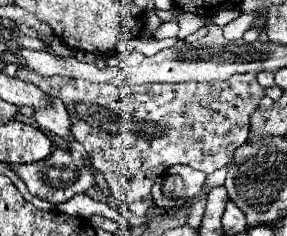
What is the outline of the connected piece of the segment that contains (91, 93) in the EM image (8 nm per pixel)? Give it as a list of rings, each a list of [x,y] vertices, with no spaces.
[[[234,75],[232,79],[220,81],[220,83],[218,83],[218,81],[210,81],[210,83],[176,83],[176,85],[162,85],[162,83],[156,85],[156,83],[148,83],[148,85],[138,85],[138,87],[96,85],[96,83],[84,81],[84,79],[70,79],[68,83],[62,85],[62,89],[60,89],[60,99],[64,101],[66,111],[68,111],[68,115],[70,115],[70,129],[72,129],[72,133],[74,133],[74,135],[78,137],[78,141],[84,145],[86,153],[88,153],[90,159],[92,159],[92,165],[104,175],[104,179],[106,179],[106,183],[108,183],[108,187],[110,187],[110,193],[112,193],[114,201],[116,201],[116,203],[126,203],[128,209],[130,209],[134,215],[146,215],[146,211],[148,211],[150,205],[152,205],[150,189],[152,189],[154,181],[156,181],[168,167],[172,167],[172,165],[188,165],[188,167],[192,167],[192,169],[196,169],[196,171],[202,171],[202,173],[210,175],[210,173],[214,173],[216,169],[224,167],[224,165],[230,161],[232,153],[234,153],[240,145],[246,143],[248,133],[250,133],[250,113],[252,113],[254,109],[258,109],[260,99],[262,99],[266,93],[264,93],[262,87],[256,85],[256,79],[244,79],[244,77],[252,77],[252,75],[238,75],[238,77],[242,77],[242,79],[236,79],[236,75]]]

